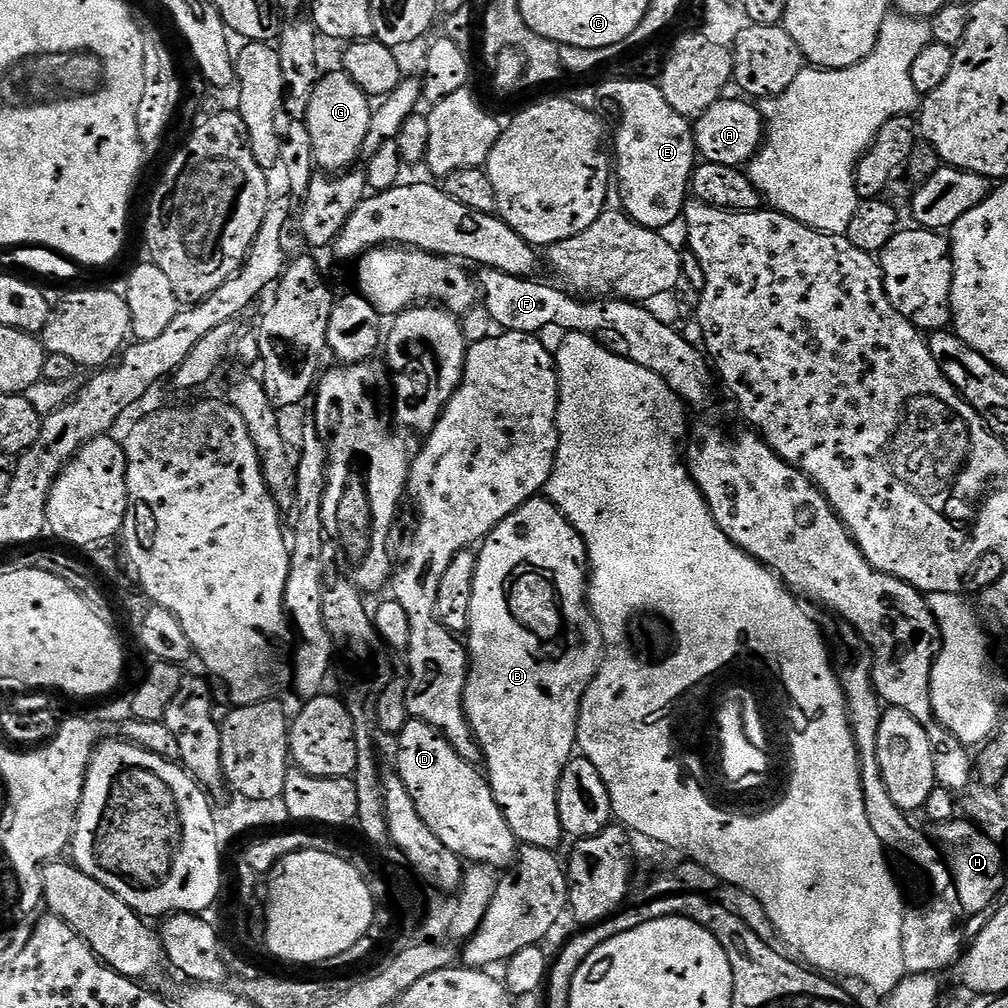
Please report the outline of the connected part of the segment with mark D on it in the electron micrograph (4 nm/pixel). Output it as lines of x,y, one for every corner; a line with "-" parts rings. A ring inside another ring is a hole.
409,718
394,744
395,771
400,773
406,790
410,790
422,822
438,834
438,842
442,842
446,850
454,850
461,861
485,864
495,870
511,868
518,841
494,798
487,775
481,769
479,772
473,761
462,759
439,730
421,720

